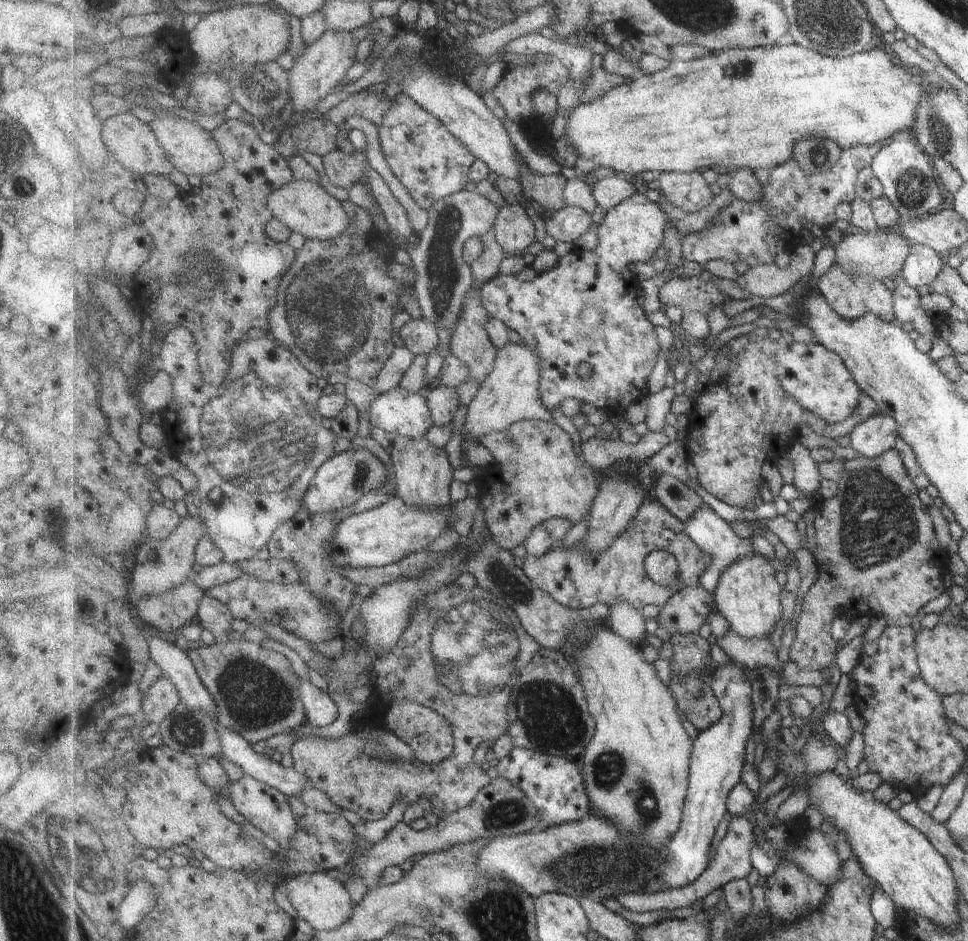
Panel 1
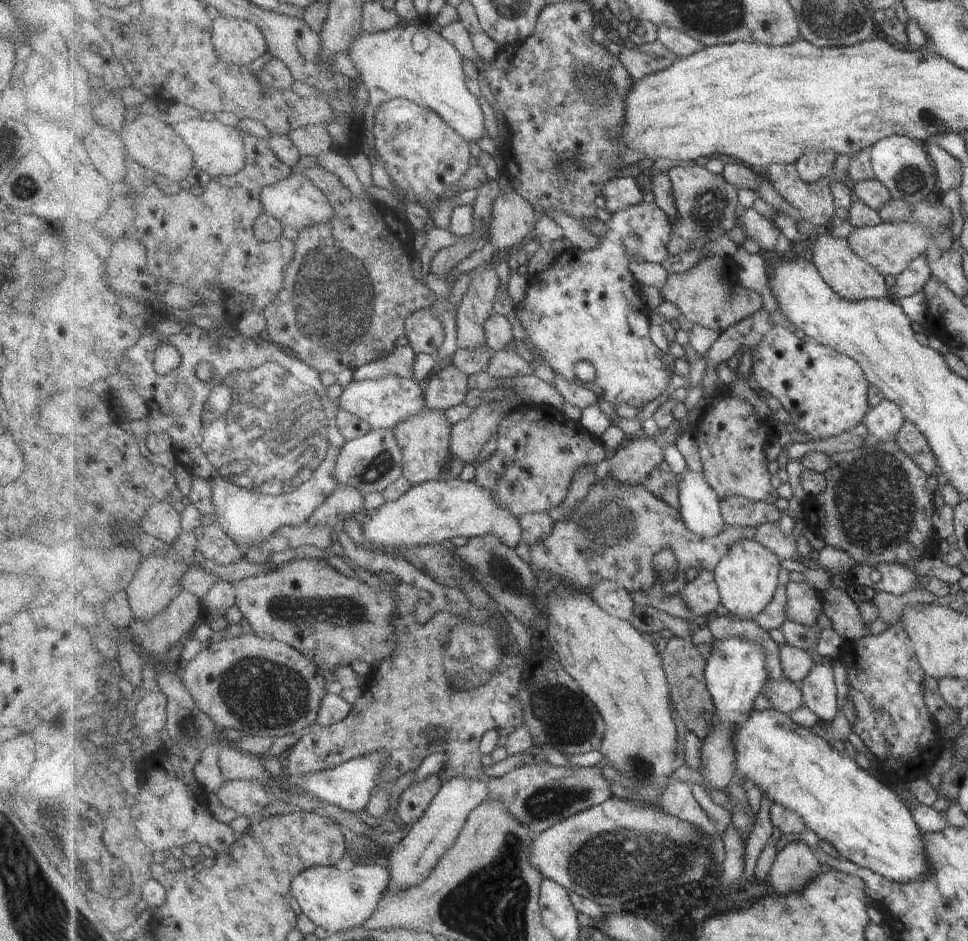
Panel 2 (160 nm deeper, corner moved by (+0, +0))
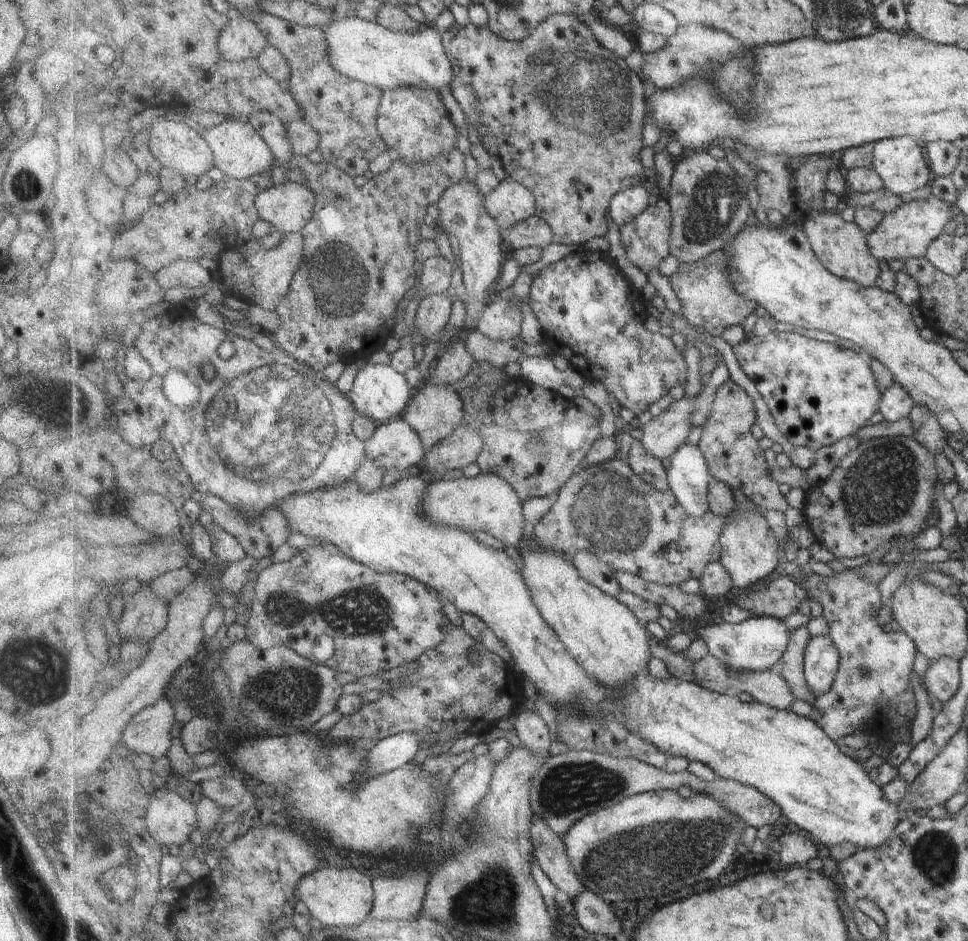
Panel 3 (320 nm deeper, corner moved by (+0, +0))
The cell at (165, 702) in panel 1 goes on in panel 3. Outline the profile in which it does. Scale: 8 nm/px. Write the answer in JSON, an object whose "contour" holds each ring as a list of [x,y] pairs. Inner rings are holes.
{"contour":[[[170,696],[144,710],[133,719],[127,731],[127,749],[153,758],[167,757],[174,746],[172,730],[176,726],[176,708]]]}

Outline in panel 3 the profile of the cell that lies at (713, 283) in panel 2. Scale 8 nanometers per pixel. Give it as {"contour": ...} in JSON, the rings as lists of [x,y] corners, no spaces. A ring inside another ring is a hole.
{"contour":[[[717,251],[708,259],[696,263],[681,263],[680,268],[672,277],[673,290],[683,306],[683,316],[692,324],[708,333],[721,337],[730,326],[740,325],[755,314],[759,303],[736,290],[732,282],[732,270],[736,268],[734,259],[727,251]]]}

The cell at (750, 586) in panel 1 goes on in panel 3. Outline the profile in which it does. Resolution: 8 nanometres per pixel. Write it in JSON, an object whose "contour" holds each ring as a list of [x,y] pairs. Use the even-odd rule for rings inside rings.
{"contour":[[[756,508],[756,510],[736,510],[730,516],[730,522],[723,532],[721,541],[723,542],[722,564],[726,566],[728,572],[732,574],[734,588],[744,590],[756,589],[754,584],[766,580],[774,574],[780,566],[780,542],[770,528],[766,516]]]}

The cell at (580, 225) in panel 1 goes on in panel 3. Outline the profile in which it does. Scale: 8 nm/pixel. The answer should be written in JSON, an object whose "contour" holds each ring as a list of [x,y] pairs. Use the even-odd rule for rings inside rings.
{"contour":[[[537,215],[530,220],[524,220],[522,224],[516,224],[516,228],[503,230],[504,241],[515,250],[524,248],[544,248],[556,243],[555,230],[546,220]]]}

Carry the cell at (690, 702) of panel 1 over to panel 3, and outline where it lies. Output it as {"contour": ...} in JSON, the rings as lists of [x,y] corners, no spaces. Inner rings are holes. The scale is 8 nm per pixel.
{"contour":[[[651,635],[652,640],[652,653],[654,657],[662,660],[672,676],[678,676],[682,680],[688,680],[688,682],[695,682],[696,680],[696,662],[691,661],[684,651],[674,652],[672,648],[665,644],[664,640],[660,640]]]}

